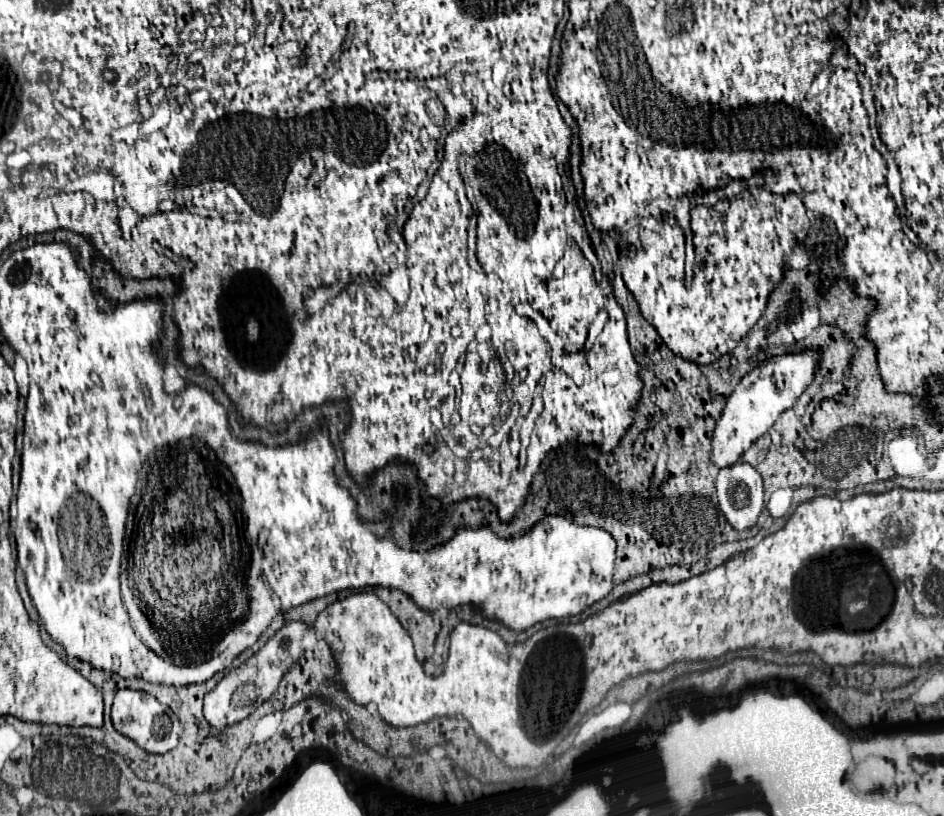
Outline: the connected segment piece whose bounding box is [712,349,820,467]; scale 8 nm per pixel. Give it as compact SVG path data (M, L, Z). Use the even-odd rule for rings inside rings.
M804 349L800 353L784 353L764 359L752 371L748 371L728 397L722 417L716 423L712 437L712 461L718 467L730 467L732 463L740 461L742 453L772 427L780 413L794 407L796 399L814 381L818 365L820 353L816 349Z

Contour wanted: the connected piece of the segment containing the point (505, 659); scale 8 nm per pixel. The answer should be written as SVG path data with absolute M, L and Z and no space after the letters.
M356 593L330 603L314 621L314 631L336 649L336 681L358 705L376 703L382 719L394 727L410 727L438 715L474 713L474 733L508 767L540 767L558 747L558 743L532 741L520 721L520 675L538 635L510 645L496 631L458 623L450 633L450 657L442 675L430 677L416 659L408 631L374 593Z

